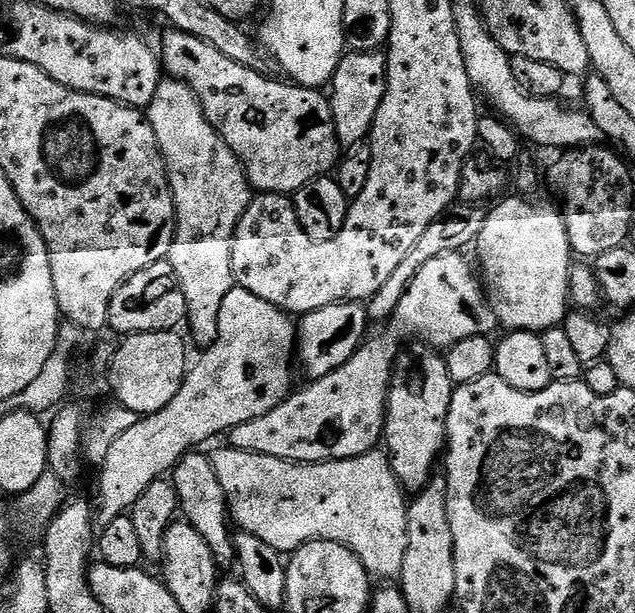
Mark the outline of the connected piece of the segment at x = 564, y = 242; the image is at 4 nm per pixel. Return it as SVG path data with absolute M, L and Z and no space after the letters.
M519 195L511 196L505 196L496 203L501 205L493 204L488 209L488 218L474 244L474 251L480 256L478 273L482 278L482 288L488 298L488 306L505 330L521 329L527 333L541 334L545 329L563 326L564 318L570 312L568 288L574 264L574 252L570 236L567 234L564 214L557 206L555 209L552 205L535 205L535 200L525 199Z

